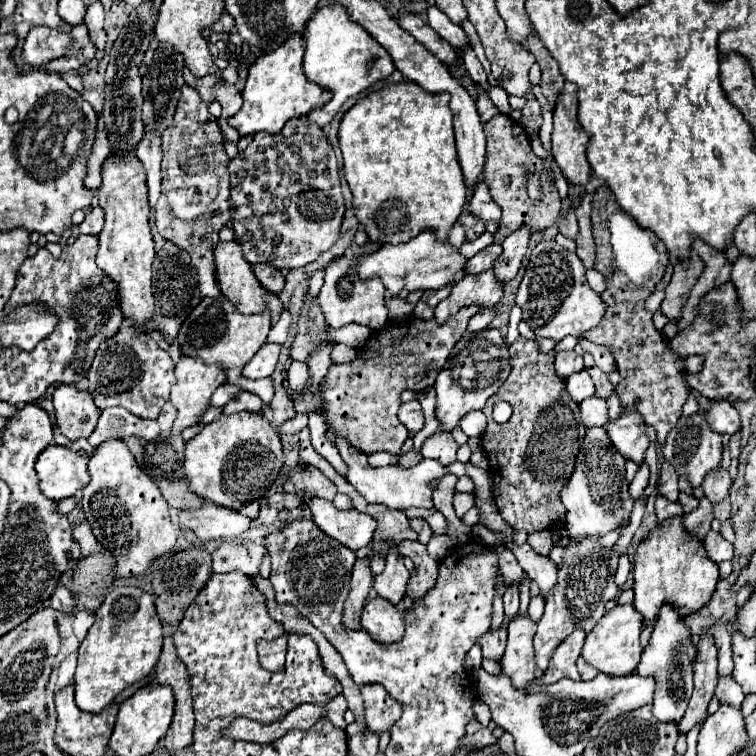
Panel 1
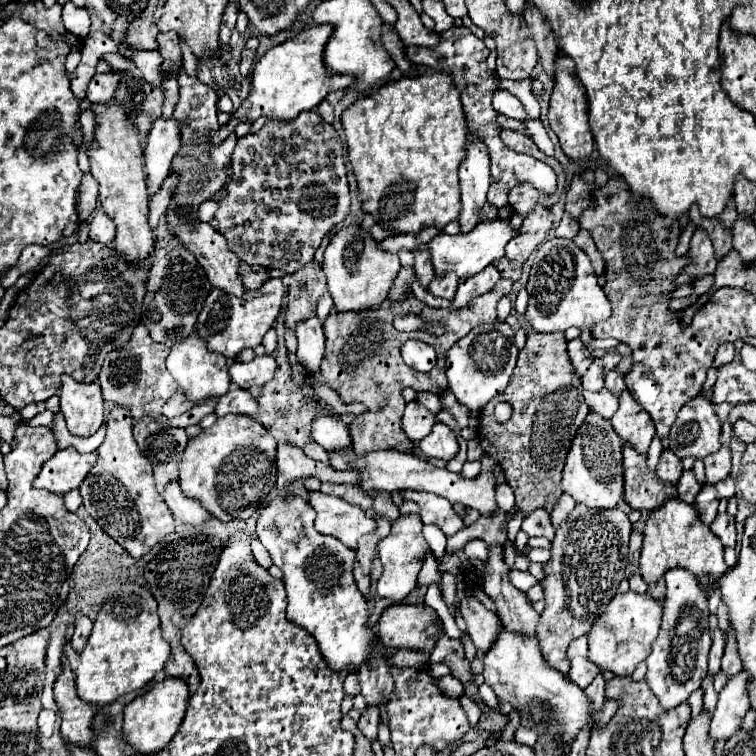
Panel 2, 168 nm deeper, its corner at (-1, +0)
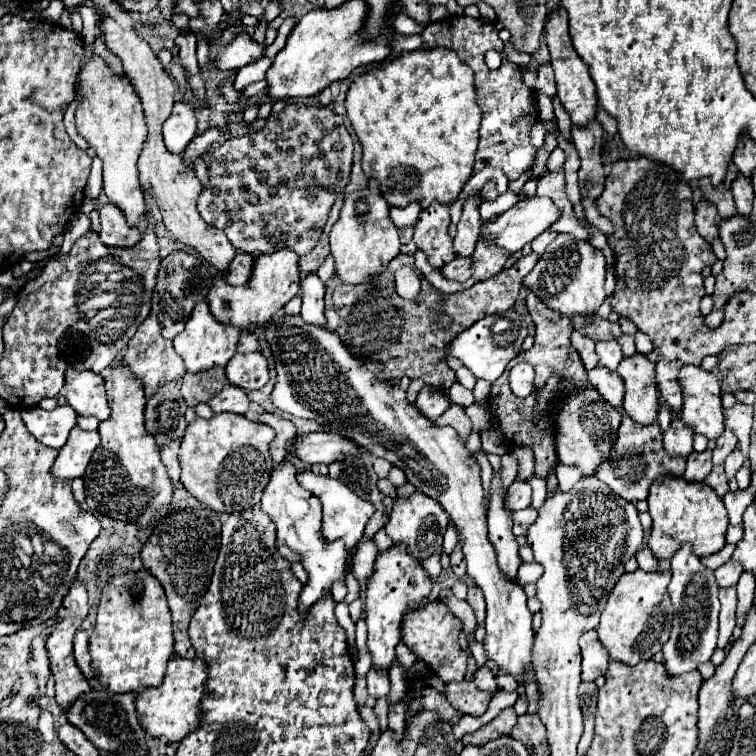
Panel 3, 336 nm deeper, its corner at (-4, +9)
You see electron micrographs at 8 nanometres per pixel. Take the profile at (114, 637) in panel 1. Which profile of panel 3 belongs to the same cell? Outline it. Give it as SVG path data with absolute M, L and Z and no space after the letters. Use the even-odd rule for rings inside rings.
M145 569L127 571L115 575L101 593L99 613L95 627L89 637L89 653L93 659L95 671L99 671L99 685L111 693L137 693L137 689L159 687L165 677L167 661L173 653L173 629L171 629L171 611L167 607L165 591L161 583Z

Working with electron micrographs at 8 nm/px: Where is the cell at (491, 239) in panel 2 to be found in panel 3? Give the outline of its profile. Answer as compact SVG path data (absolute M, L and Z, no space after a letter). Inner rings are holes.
M531 197L519 201L509 211L485 221L481 225L481 235L493 239L499 247L515 253L547 231L561 211L549 197Z

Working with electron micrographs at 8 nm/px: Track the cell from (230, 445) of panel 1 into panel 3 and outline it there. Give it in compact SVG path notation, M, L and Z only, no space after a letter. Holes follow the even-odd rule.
M217 413L211 419L195 419L187 425L179 447L181 483L203 505L217 513L241 513L261 503L265 483L273 471L269 443L275 431L243 415Z

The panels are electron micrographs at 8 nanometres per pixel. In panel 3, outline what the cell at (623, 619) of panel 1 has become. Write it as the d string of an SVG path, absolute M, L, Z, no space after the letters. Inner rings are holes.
M637 569L619 577L607 599L605 611L601 613L601 623L597 627L599 641L607 649L611 659L633 667L639 661L651 659L667 643L673 621L673 605L667 591L669 581L671 571L647 573L643 569Z

